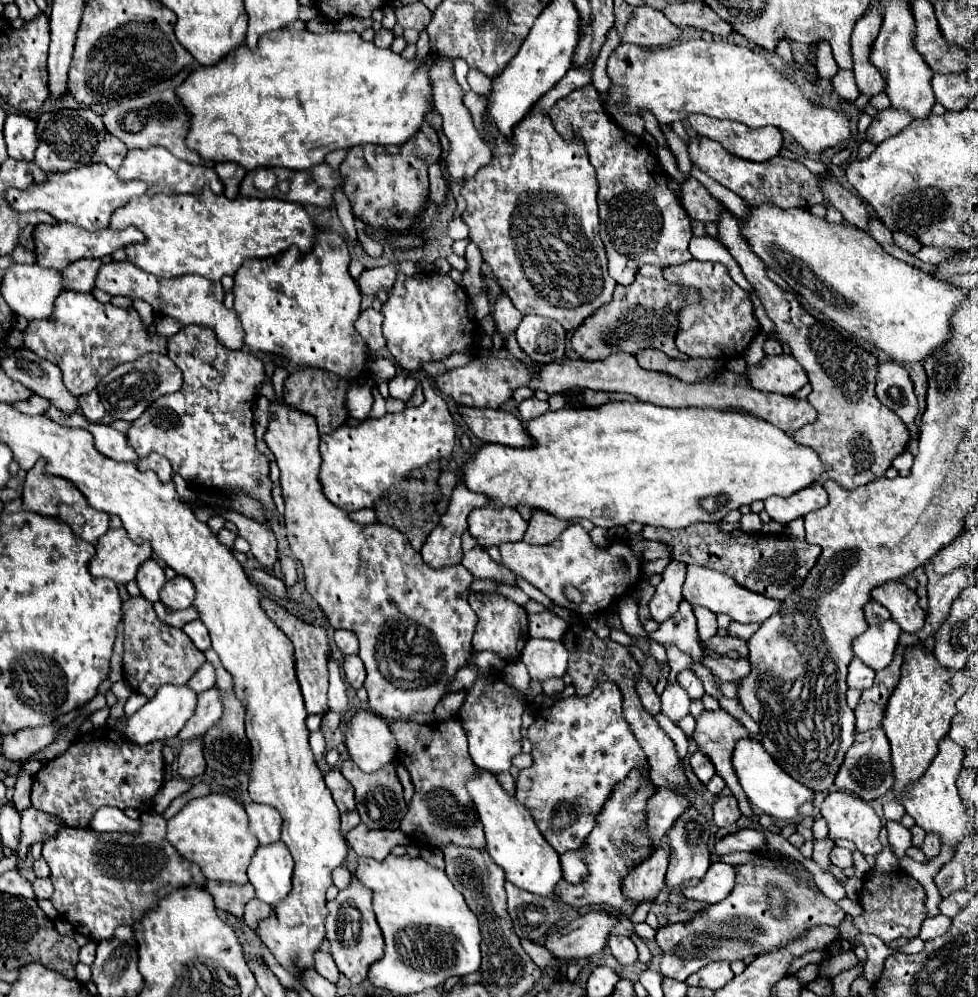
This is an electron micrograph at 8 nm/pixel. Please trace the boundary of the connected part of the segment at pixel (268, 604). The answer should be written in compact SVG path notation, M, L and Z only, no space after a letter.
M262 597L262 609L266 609L268 617L272 617L272 621L288 635L288 639L294 643L294 663L296 663L296 677L304 695L304 703L306 703L306 713L308 715L326 715L328 713L328 703L326 703L326 693L328 693L328 669L326 669L326 655L330 651L328 639L324 629L314 627L310 623L304 623L302 619L294 617L292 613L288 613L284 607L280 607L278 603L274 603L268 597Z

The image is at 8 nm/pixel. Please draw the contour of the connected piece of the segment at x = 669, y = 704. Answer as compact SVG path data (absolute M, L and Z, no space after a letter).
M676 683L676 685L668 685L666 691L662 693L662 713L668 715L674 723L678 723L680 719L684 719L690 713L690 697L688 693Z

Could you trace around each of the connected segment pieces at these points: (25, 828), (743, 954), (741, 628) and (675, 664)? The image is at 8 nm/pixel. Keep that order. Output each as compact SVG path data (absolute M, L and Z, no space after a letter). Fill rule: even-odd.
M26 809L22 813L22 837L20 837L20 845L18 845L18 855L20 860L24 860L28 849L34 843L44 843L46 839L56 837L56 833L60 829L64 829L64 819L60 817L52 817L44 811L36 811L36 809Z
M768 859L768 863L746 863L736 867L736 887L724 901L700 911L688 923L672 923L658 929L656 943L664 951L660 961L660 975L686 981L688 975L696 973L712 961L750 961L756 955L776 949L794 937L802 937L804 931L814 925L838 927L844 915L846 913L834 901L804 885L794 875L786 873L778 859ZM770 881L784 889L788 895L788 913L784 919L774 919L768 911L766 885Z
M732 621L732 623L730 623L730 627L728 627L728 633L730 633L730 635L734 635L734 637L740 637L740 639L750 639L750 637L752 637L752 633L756 633L756 629L758 629L758 627L760 627L758 623L742 625L742 623Z
M674 645L666 647L666 653L668 653L668 663L670 663L671 668L668 676L668 684L674 684L676 683L676 675L678 675L680 671L688 669L690 663L692 663L692 659L690 659L686 653L682 653L678 647L674 647Z

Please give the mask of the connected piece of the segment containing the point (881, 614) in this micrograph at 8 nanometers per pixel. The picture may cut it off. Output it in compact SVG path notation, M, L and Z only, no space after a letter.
M868 601L868 603L864 605L864 615L866 615L866 621L868 621L870 625L876 625L876 623L882 623L882 621L890 619L888 609L880 607L876 601Z

